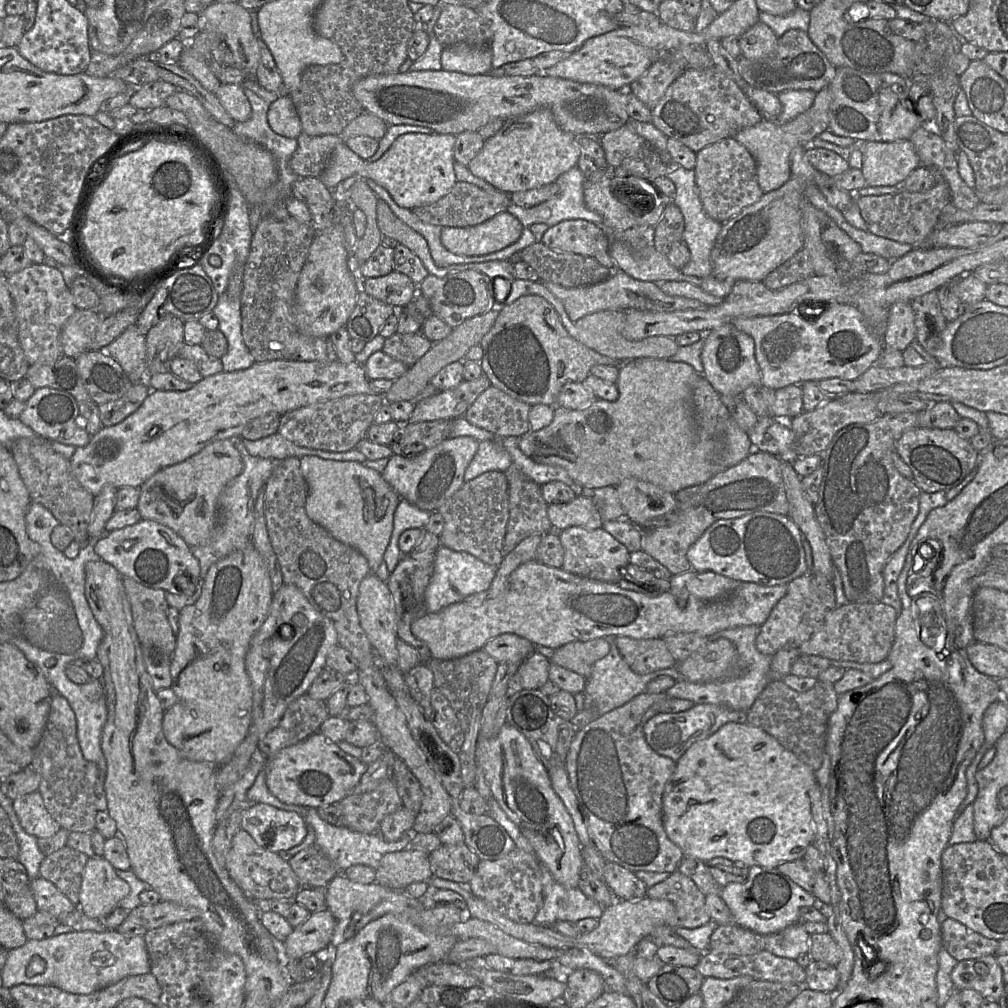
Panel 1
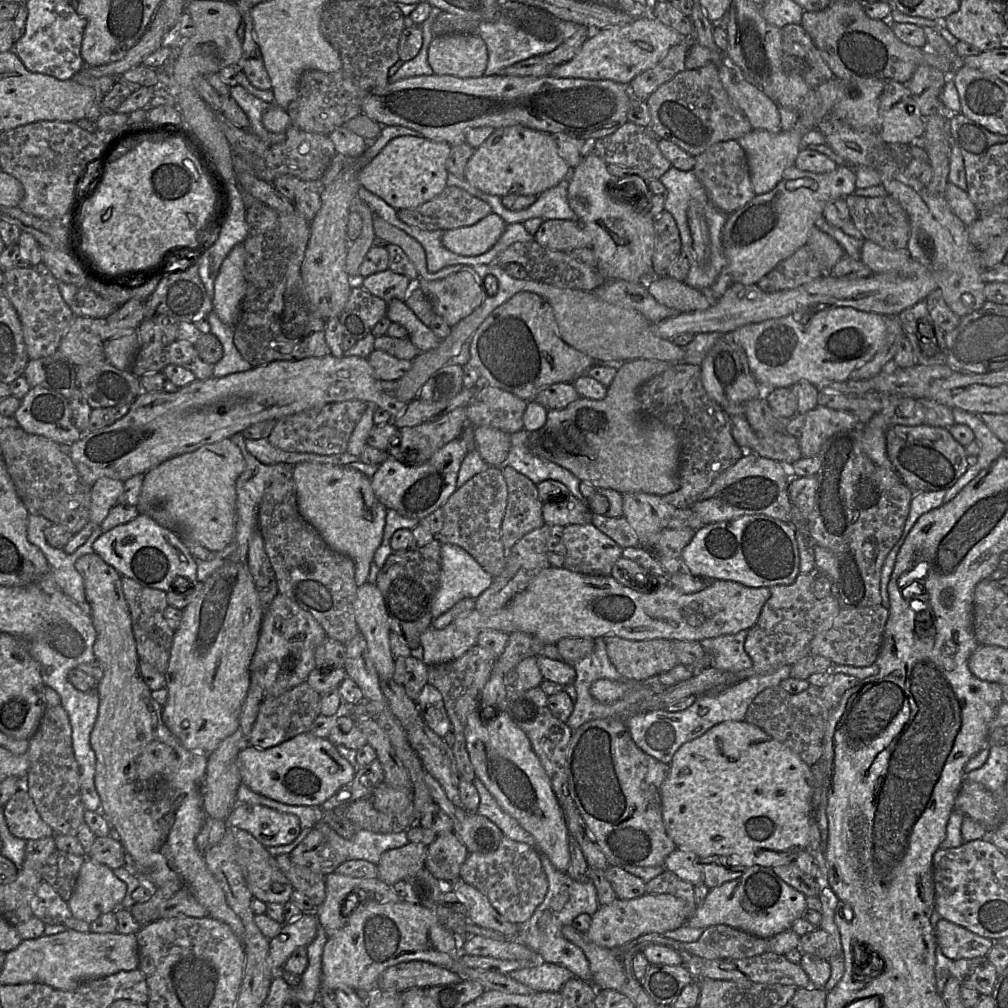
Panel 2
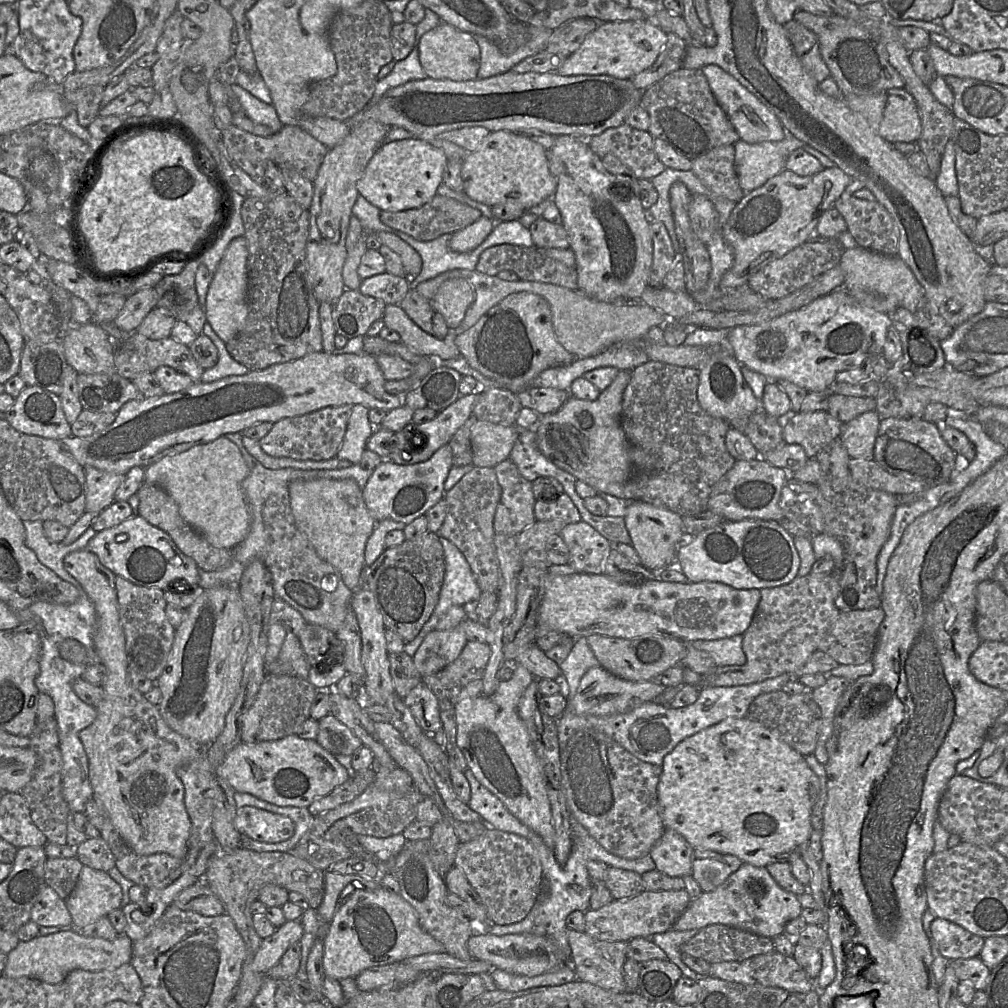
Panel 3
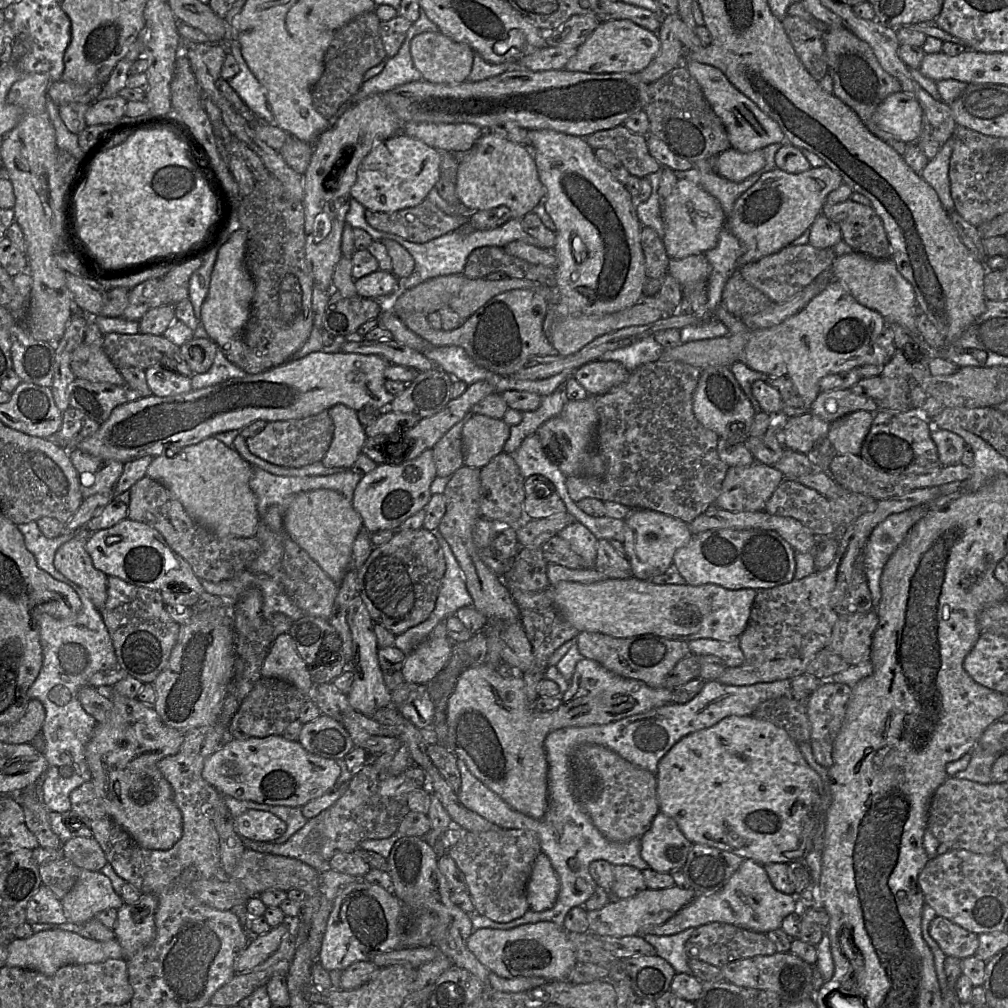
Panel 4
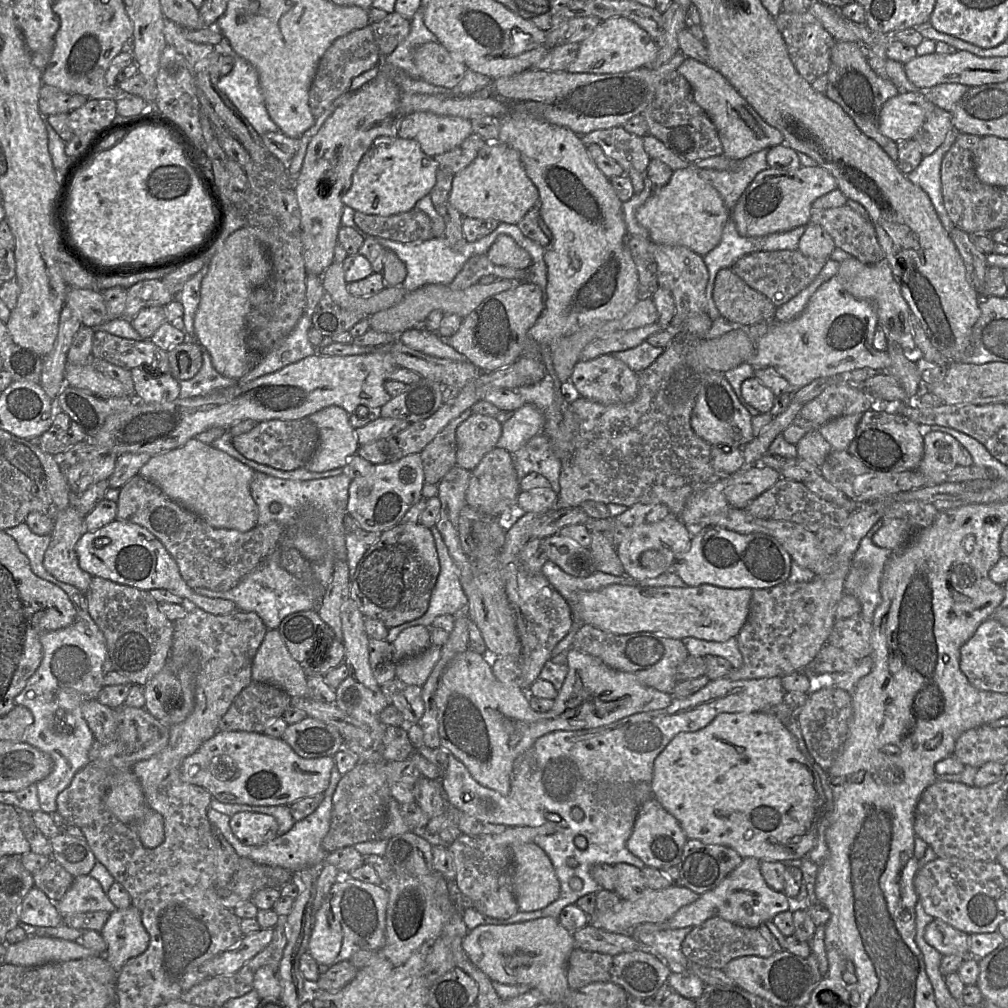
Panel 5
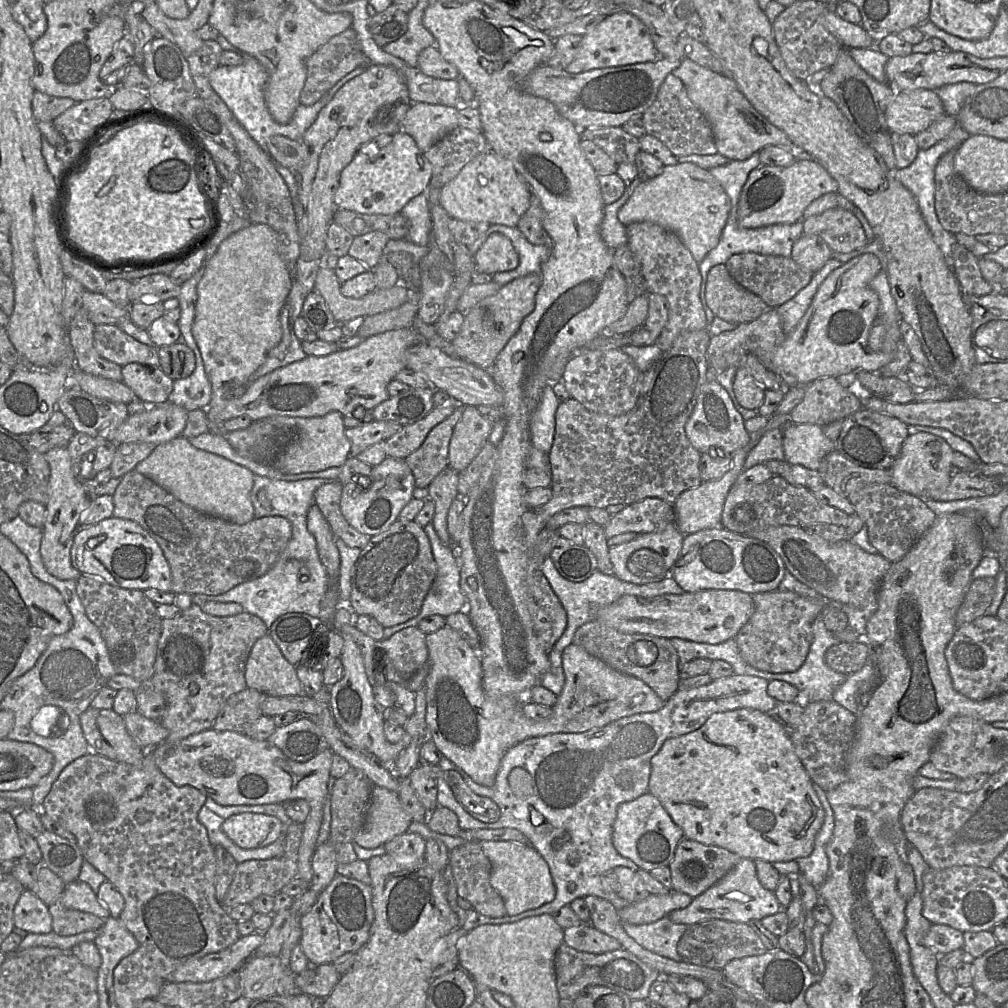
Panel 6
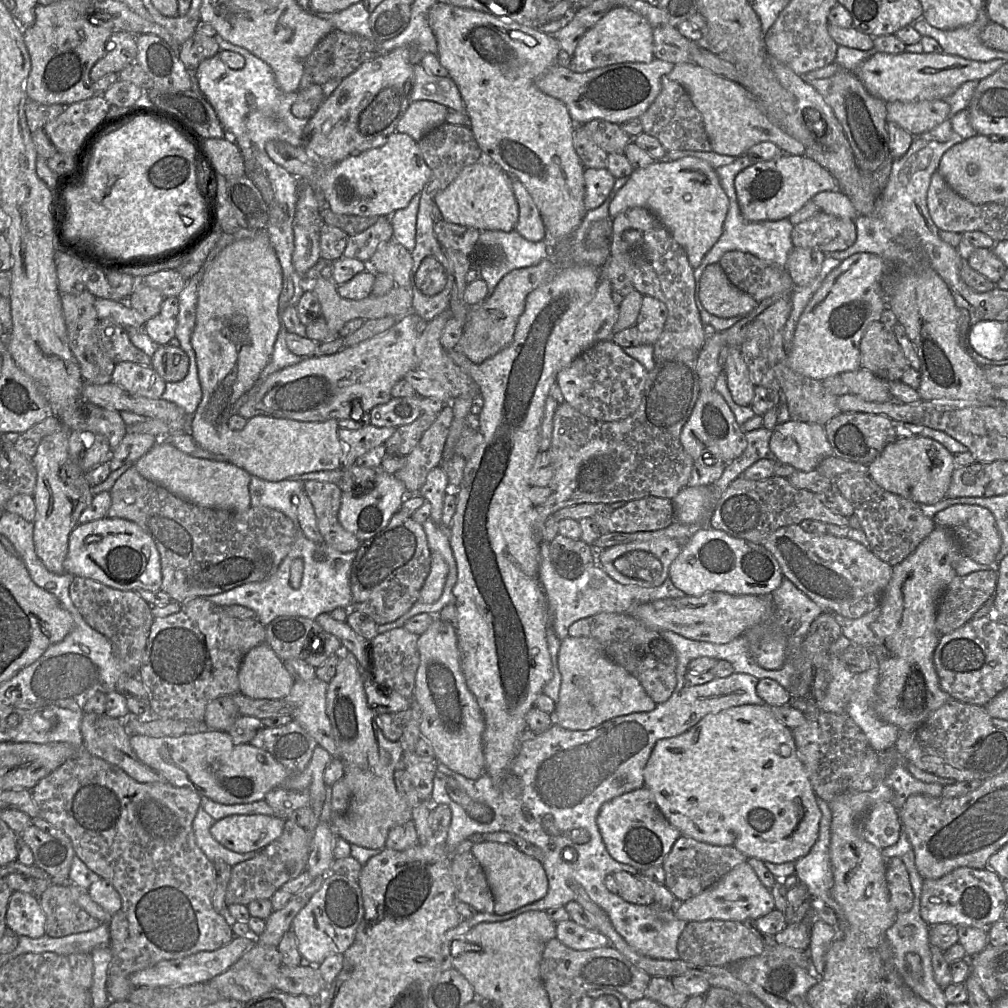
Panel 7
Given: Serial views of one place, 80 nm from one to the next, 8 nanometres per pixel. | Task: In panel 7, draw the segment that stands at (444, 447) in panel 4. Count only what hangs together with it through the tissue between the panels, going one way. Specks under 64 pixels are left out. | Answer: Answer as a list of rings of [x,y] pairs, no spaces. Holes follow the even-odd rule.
[[[445,405],[418,444],[405,456],[405,465],[393,474],[404,484],[407,492],[418,492],[424,485],[427,474],[440,466],[453,418],[453,409],[450,405]]]

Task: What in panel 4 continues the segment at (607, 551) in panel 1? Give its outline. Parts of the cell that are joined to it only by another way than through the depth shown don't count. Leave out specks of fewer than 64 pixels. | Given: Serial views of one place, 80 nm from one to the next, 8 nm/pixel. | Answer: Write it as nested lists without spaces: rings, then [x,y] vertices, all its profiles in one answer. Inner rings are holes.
[[[574,521],[557,535],[568,541],[572,549],[584,560],[586,568],[594,568],[598,539],[586,526]]]

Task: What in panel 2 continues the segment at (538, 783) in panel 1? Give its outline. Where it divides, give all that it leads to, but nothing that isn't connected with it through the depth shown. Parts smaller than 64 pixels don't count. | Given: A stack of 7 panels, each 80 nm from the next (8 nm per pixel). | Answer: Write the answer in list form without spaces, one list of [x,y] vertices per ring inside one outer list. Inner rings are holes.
[[[474,710],[467,716],[465,741],[476,777],[502,809],[534,837],[538,856],[539,852],[544,853],[559,871],[567,872],[570,864],[567,823],[550,779],[527,735],[505,710],[499,710],[490,720],[483,719],[480,710]]]

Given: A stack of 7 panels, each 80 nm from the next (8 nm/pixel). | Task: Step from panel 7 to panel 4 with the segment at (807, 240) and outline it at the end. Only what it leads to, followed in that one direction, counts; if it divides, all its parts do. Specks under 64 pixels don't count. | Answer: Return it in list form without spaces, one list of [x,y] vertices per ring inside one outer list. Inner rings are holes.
[[[848,199],[825,204],[821,214],[837,223],[842,240],[855,252],[874,259],[890,258],[890,244],[881,218],[872,206]]]

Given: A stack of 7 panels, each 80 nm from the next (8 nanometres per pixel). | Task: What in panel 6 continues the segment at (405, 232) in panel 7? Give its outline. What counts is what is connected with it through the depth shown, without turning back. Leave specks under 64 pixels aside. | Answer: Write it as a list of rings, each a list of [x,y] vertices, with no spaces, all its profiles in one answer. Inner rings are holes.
[[[427,193],[412,198],[400,214],[408,220],[410,225],[407,240],[420,246],[426,246],[432,242],[431,208]]]

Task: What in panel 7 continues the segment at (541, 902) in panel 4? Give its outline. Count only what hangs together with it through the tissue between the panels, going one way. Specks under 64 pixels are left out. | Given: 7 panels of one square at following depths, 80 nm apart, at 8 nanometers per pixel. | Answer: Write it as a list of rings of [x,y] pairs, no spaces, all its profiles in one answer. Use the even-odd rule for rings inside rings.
[[[474,843],[472,854],[481,865],[494,898],[494,914],[503,915],[542,899],[548,891],[548,879],[542,863],[518,849],[502,843]]]

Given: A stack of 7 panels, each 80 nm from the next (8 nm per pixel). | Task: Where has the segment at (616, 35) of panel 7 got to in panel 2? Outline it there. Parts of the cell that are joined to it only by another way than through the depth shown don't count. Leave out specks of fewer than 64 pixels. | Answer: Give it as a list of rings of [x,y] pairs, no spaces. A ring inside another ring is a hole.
[[[636,17],[625,25],[613,25],[594,31],[578,53],[568,62],[555,66],[549,76],[555,78],[582,78],[611,80],[629,86],[639,74],[656,66],[669,49],[688,37],[667,27],[655,17]]]

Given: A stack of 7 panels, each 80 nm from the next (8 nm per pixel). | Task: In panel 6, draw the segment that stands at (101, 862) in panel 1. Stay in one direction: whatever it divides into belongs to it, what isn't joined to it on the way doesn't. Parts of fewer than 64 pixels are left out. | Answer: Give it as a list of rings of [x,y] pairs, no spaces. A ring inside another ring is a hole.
[[[79,880],[66,884],[61,902],[68,909],[88,912],[104,920],[111,917],[108,908],[99,901],[93,889]]]

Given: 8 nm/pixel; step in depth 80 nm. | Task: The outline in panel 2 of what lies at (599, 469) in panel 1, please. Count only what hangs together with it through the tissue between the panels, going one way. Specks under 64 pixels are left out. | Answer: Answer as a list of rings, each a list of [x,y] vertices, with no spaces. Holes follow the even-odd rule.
[[[635,359],[617,369],[602,400],[580,397],[567,407],[548,410],[544,426],[530,433],[529,450],[551,461],[596,489],[614,489],[621,494],[644,492],[664,496],[678,490],[680,441],[676,432],[663,424],[644,423],[639,412],[638,389],[663,373],[671,363]]]

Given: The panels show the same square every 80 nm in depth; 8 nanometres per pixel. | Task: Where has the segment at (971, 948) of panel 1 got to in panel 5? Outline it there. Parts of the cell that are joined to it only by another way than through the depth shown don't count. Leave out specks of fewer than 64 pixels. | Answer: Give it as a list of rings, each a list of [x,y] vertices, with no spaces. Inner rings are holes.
[[[934,919],[926,928],[926,942],[943,956],[969,955],[969,934],[960,931],[939,919]]]

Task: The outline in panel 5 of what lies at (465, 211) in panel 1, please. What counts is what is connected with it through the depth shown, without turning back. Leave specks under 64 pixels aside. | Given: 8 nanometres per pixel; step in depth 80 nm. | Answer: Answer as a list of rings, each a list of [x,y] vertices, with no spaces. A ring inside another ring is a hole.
[[[415,208],[391,216],[369,215],[355,211],[353,221],[365,236],[399,242],[421,242],[433,238],[429,216]]]

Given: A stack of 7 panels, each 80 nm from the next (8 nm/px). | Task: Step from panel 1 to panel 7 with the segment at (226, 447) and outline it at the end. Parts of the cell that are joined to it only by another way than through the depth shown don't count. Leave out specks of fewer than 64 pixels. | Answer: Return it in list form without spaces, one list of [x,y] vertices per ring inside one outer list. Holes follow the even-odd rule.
[[[160,439],[134,463],[134,466],[147,480],[196,505],[237,512],[245,511],[251,506],[251,475],[228,461],[193,457]]]

